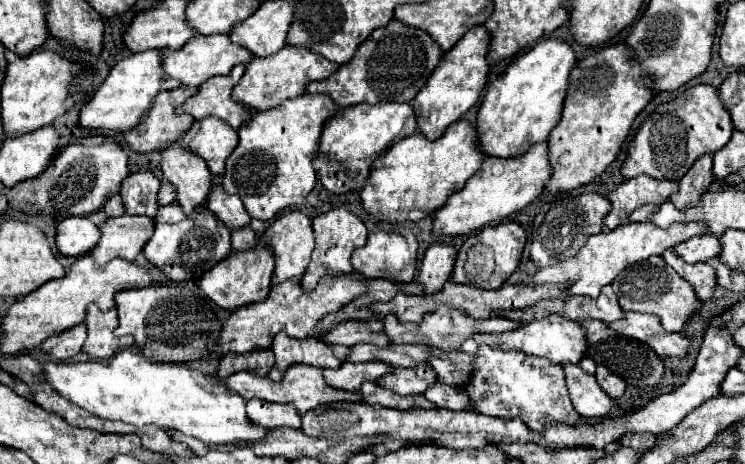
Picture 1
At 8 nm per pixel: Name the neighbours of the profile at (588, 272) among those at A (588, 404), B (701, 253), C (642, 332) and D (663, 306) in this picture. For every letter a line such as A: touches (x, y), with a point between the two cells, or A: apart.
A: apart
B: touches (689, 238)
C: apart
D: touches (633, 263)

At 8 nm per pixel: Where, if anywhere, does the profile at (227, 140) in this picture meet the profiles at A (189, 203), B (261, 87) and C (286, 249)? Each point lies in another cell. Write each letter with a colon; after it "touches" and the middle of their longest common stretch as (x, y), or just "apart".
A: touches (196, 155)
B: apart
C: apart

